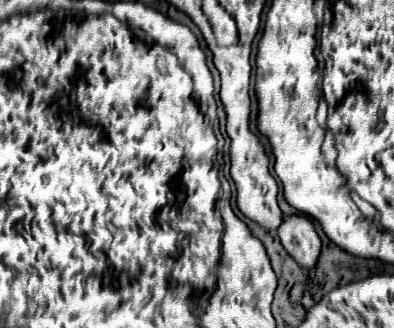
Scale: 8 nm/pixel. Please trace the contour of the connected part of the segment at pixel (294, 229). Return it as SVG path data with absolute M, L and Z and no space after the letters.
M287 217L281 225L279 239L285 251L305 269L317 267L317 259L321 255L321 239L307 217Z

